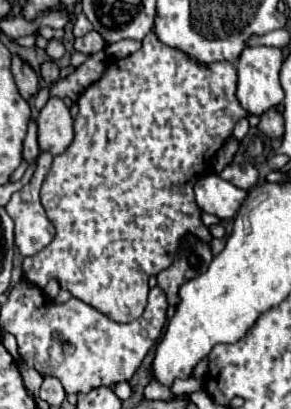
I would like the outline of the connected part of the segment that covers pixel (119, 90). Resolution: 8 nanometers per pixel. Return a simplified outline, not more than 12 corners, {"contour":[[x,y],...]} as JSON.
{"contour":[[153,32],[81,94],[23,280],[115,322],[247,114]]}

